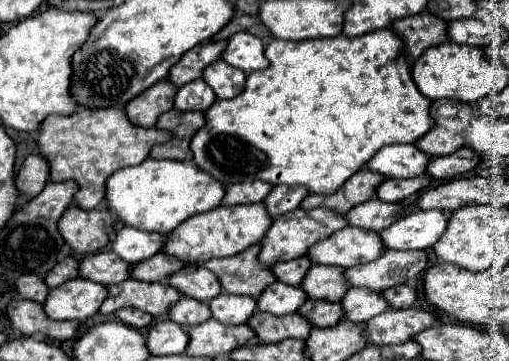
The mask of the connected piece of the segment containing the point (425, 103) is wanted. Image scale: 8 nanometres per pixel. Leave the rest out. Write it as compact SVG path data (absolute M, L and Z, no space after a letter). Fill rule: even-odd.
M377 29L373 33L365 33L363 37L325 37L325 39L307 39L307 41L283 41L283 39L273 39L267 45L267 59L269 67L263 71L253 71L247 75L247 87L241 95L235 99L217 99L211 109L207 111L207 123L205 127L193 137L191 141L191 151L197 167L203 171L211 173L215 179L223 181L225 185L239 183L239 181L265 181L271 185L305 185L311 193L335 193L355 171L359 171L381 147L393 145L393 143L415 143L421 139L433 125L435 121L429 115L431 109L431 99L419 93L415 87L415 81L411 79L411 65L407 59L403 59L403 43L399 43L399 37L391 29Z

